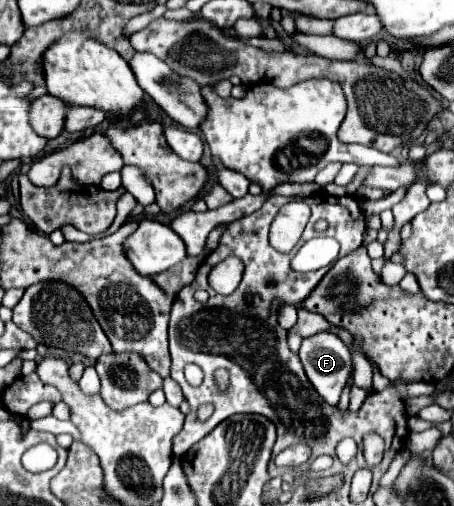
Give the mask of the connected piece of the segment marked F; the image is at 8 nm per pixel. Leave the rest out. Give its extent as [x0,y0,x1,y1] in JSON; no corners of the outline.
[300,332,352,406]

